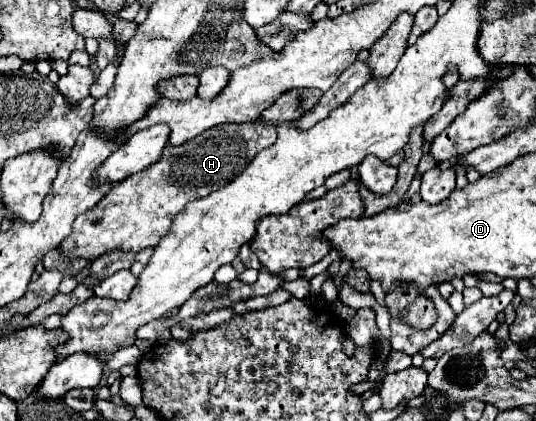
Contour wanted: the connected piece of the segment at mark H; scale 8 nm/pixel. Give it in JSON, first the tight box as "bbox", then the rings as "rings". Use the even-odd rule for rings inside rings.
{"bbox":[59,120,275,260],"rings":[[[259,120],[253,124],[221,124],[205,130],[205,134],[199,134],[193,142],[165,146],[161,160],[149,166],[145,174],[137,174],[137,178],[129,178],[129,182],[119,182],[93,210],[83,212],[73,222],[73,232],[61,242],[59,250],[65,252],[63,256],[67,260],[91,260],[113,250],[139,252],[155,246],[155,242],[169,232],[173,214],[199,196],[199,186],[225,186],[245,170],[257,152],[269,148],[275,138],[273,124]]]}

